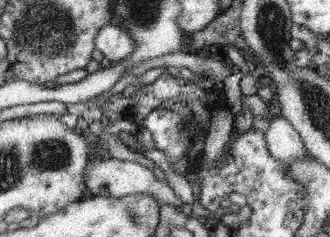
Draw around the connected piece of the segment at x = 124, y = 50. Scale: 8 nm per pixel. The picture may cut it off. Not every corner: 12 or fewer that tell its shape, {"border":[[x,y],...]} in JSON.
{"border":[[113,21],[99,31],[96,47],[114,64],[132,54],[136,43]]}

